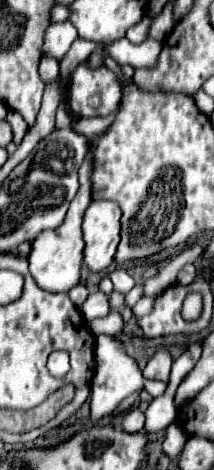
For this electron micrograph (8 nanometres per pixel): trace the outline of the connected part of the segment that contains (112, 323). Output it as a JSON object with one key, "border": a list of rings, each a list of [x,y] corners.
{"border":[[[111,312],[109,318],[91,320],[89,328],[93,334],[113,334],[117,336],[123,330],[123,316],[119,312]]]}

